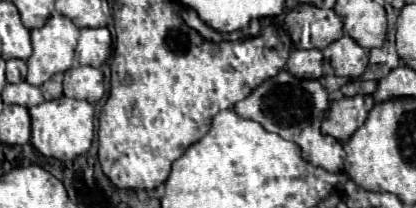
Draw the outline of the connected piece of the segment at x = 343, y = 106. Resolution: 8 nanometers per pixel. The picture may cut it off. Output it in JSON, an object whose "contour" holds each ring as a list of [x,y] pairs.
{"contour":[[[363,95],[341,97],[339,101],[331,103],[329,113],[321,123],[321,133],[331,135],[337,141],[345,143],[357,131],[357,127],[363,125],[365,119],[367,119],[367,105]]]}

